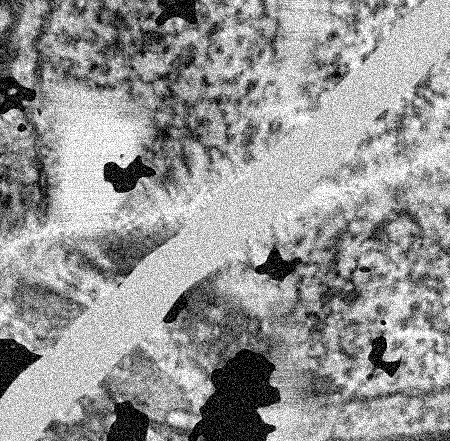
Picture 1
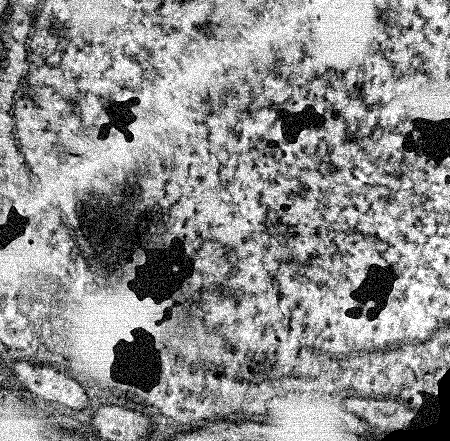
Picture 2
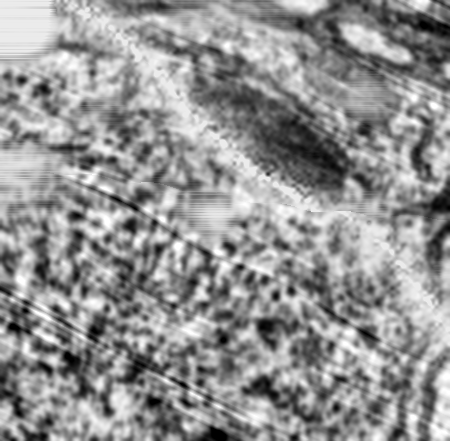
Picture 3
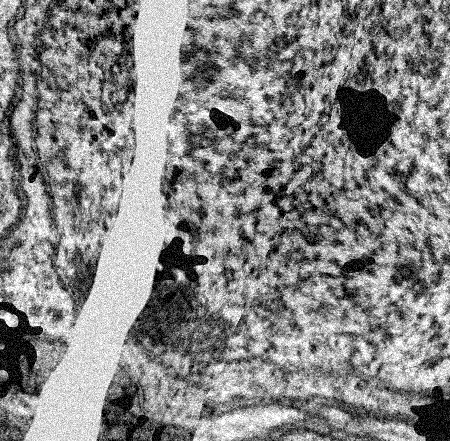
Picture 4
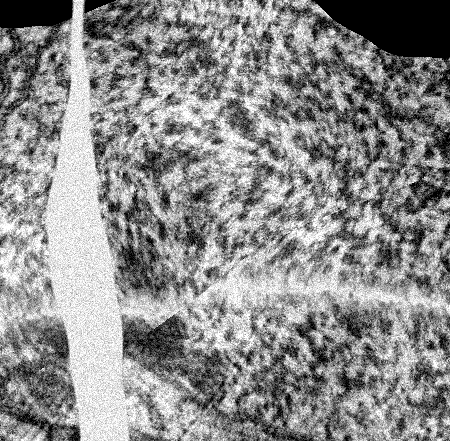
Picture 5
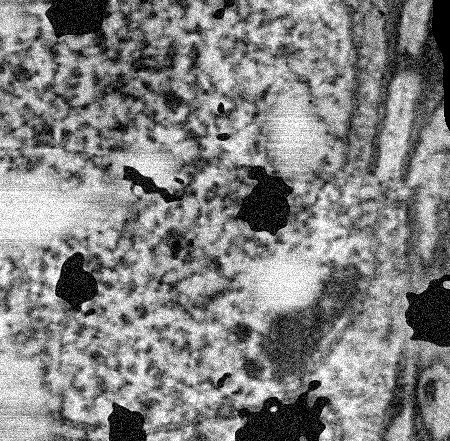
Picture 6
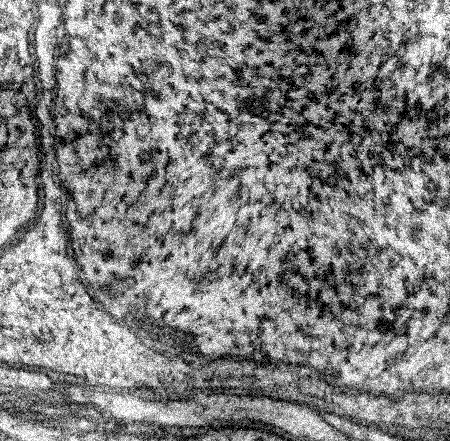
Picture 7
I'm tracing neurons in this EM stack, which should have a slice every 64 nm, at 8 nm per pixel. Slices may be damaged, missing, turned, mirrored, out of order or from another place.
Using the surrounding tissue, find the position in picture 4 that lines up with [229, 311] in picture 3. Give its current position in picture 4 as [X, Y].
[257, 154]

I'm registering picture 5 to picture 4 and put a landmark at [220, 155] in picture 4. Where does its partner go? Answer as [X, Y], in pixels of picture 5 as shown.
[162, 200]

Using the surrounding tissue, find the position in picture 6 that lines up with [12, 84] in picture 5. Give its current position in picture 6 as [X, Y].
[48, 432]

